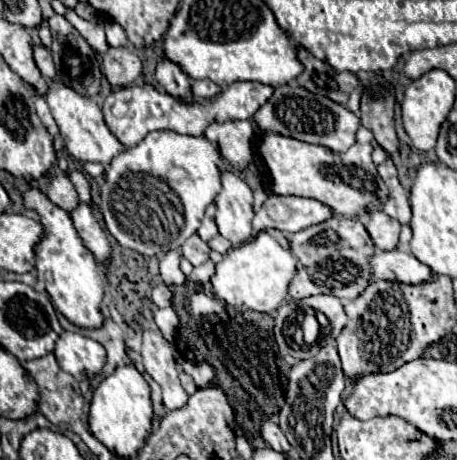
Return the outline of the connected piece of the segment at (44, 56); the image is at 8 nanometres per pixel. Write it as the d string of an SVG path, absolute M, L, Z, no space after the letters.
M33 45L33 59L35 59L35 65L45 79L55 77L55 65L53 65L49 49L45 49L43 45Z

